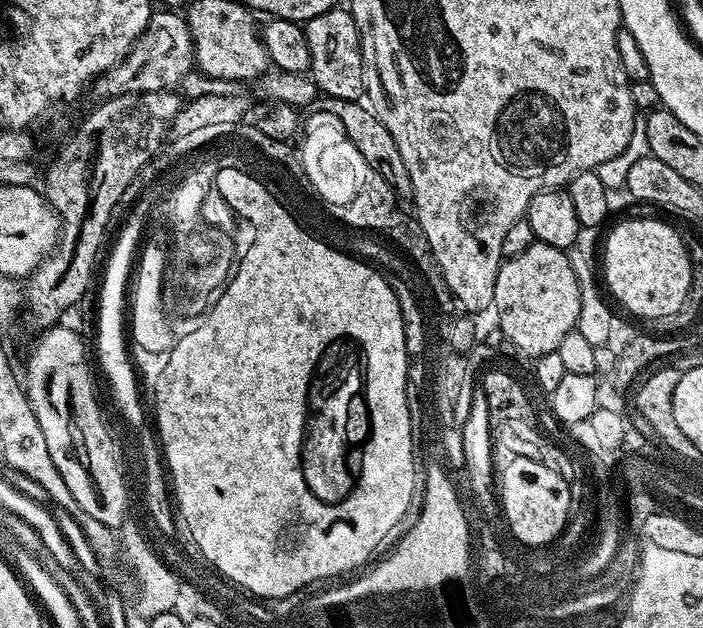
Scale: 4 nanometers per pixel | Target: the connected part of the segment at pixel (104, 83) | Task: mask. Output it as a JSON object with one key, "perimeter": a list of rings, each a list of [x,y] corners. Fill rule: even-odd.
{"perimeter":[[[156,10],[146,30],[124,55],[122,62],[97,76],[90,92],[96,98],[125,96],[131,92],[166,92],[175,89],[176,84],[193,68],[192,31],[188,28],[187,19],[176,10]]]}

